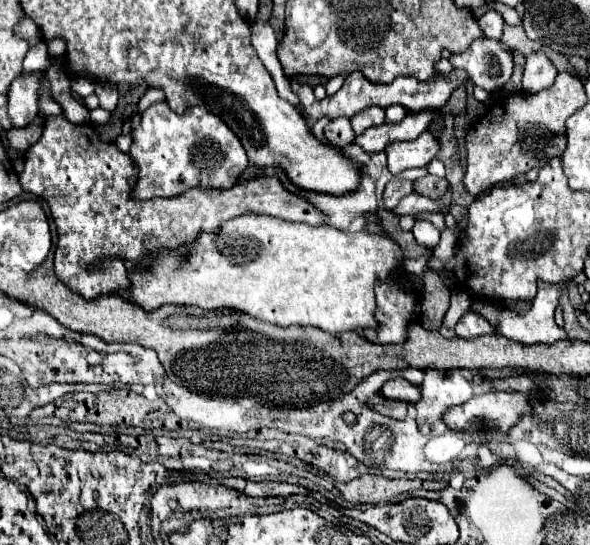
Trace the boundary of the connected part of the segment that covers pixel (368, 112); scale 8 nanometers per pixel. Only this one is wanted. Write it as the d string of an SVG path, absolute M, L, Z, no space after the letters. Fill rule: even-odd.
M368 107L352 119L352 127L354 127L356 135L364 133L364 129L368 129L368 127L376 127L382 123L384 123L384 109L382 107Z

